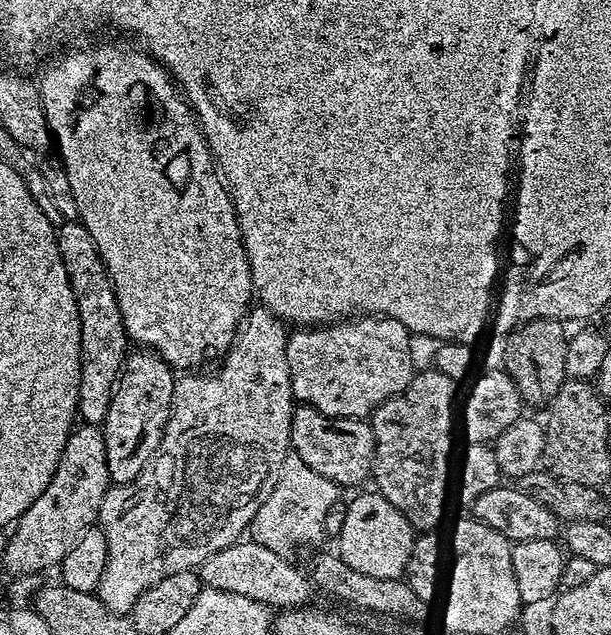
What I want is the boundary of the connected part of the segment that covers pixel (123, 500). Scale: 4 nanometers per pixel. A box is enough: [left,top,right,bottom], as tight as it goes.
[97,308,297,614]

